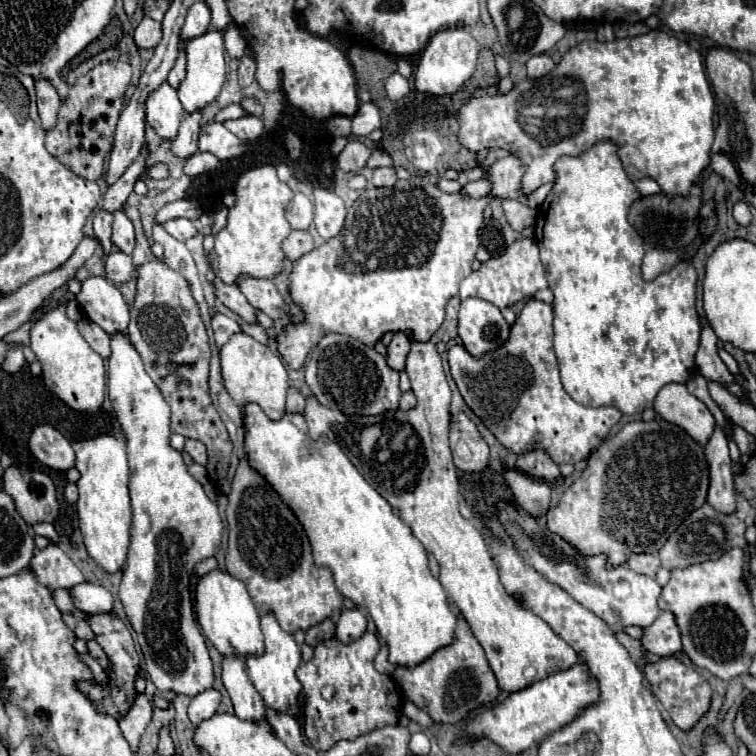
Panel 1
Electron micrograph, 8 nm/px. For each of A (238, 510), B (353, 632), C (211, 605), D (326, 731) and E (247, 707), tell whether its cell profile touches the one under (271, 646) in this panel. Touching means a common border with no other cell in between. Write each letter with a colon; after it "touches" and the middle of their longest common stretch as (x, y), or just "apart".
A: touches (278, 622)
B: apart
C: touches (263, 640)
D: touches (301, 688)
E: touches (254, 685)

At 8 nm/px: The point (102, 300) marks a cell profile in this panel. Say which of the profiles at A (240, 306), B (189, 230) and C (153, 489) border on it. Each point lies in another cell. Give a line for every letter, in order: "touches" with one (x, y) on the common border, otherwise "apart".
A: apart
B: apart
C: touches (120, 334)

